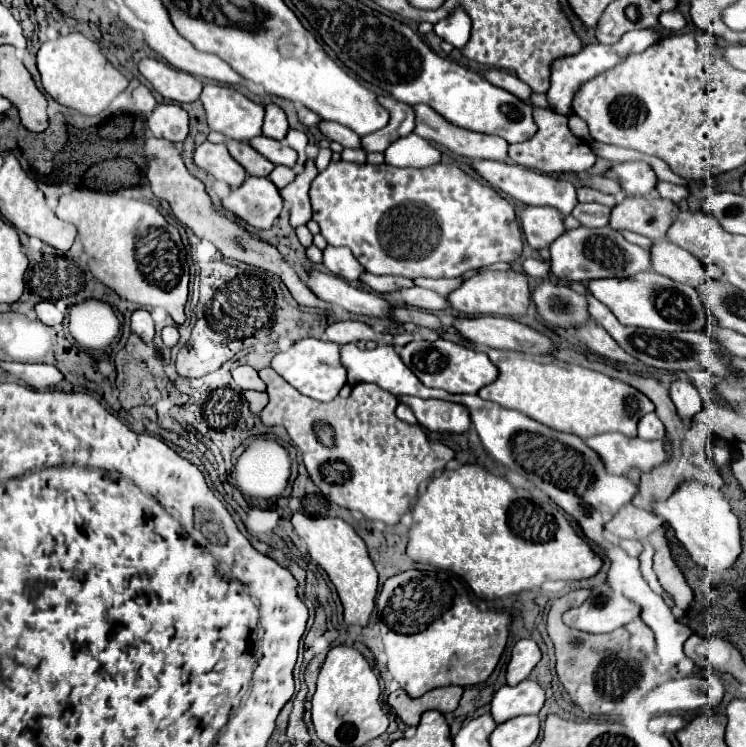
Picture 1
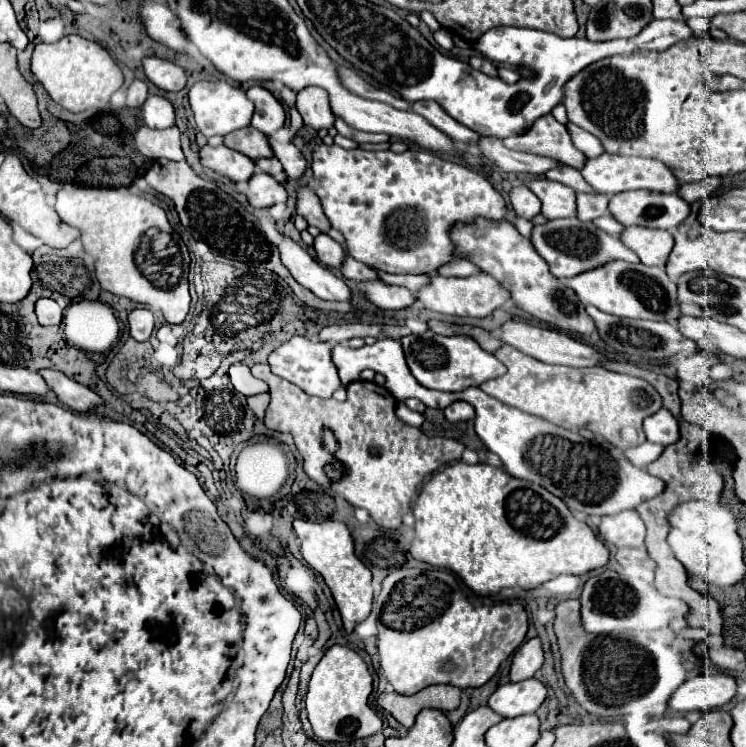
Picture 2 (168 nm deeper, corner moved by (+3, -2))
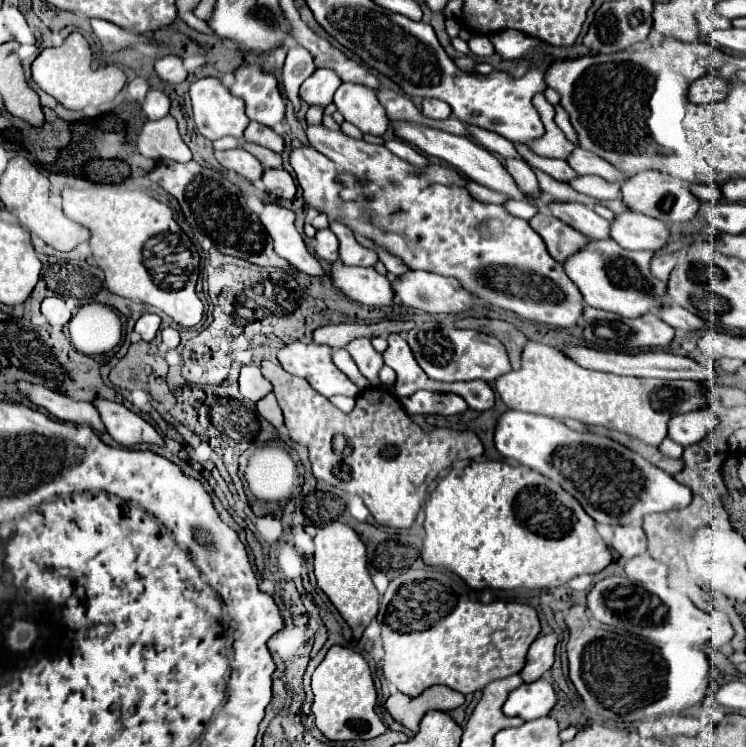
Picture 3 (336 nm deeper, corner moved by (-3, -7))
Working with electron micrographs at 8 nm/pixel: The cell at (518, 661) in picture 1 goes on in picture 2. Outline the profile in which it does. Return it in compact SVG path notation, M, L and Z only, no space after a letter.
M539 637L525 641L513 655L511 663L511 681L523 681L535 675L535 671L543 665L543 649Z

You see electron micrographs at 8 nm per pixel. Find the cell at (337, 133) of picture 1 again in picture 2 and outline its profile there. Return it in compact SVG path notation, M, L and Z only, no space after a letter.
M303 89L297 93L297 111L303 117L303 123L313 131L329 131L335 125L329 99L323 89Z

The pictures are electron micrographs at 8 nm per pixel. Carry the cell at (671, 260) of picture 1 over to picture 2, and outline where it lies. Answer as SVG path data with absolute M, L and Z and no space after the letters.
M633 225L623 231L621 241L639 255L643 265L655 267L665 267L673 249L673 235L661 229L641 229Z

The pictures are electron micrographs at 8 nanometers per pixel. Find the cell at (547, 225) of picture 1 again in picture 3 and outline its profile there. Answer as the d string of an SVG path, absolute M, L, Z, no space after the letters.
M505 158L505 168L511 172L511 176L515 178L517 186L523 192L527 192L527 194L537 194L539 192L539 184L537 184L535 172L527 162L523 162L519 158Z

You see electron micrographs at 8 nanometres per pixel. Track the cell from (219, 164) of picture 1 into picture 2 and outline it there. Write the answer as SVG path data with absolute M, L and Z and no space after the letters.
M205 145L199 151L199 157L201 157L203 167L207 167L223 177L229 177L235 183L249 181L249 177L255 173L255 163L249 161L249 157L229 149L225 145L219 145L219 147Z

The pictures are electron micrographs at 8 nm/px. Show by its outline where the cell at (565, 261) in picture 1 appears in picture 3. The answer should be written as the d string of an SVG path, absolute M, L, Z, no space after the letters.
M537 212L529 220L529 224L543 238L549 254L557 262L563 262L563 258L567 258L571 250L579 250L579 246L583 246L583 242L589 240L571 226L567 226L563 220L551 216L549 212Z

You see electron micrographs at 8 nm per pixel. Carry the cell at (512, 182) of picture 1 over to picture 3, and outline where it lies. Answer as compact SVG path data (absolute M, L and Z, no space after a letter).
M553 200L549 204L549 212L555 214L557 218L561 218L563 222L567 222L571 228L585 234L587 238L591 238L591 240L609 238L609 222L605 218L601 218L599 214L595 214L585 204L577 204L577 202L563 204L563 202Z

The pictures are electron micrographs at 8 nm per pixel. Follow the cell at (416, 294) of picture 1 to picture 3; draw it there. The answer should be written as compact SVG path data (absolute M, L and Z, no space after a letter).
M331 262L329 278L347 298L367 306L387 306L393 302L391 282L379 274L373 266L345 266L343 262Z

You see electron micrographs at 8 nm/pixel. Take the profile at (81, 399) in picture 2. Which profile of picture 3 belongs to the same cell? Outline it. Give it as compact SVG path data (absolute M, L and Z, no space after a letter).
M93 402L93 404L99 410L109 436L121 446L127 446L127 448L137 444L165 446L157 430L139 414L125 408L123 404L117 404L117 402Z

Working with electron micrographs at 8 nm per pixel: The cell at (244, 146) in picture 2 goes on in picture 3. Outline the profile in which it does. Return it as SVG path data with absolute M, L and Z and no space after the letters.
M249 122L247 130L245 130L245 140L261 144L261 146L273 150L273 152L279 152L279 154L283 152L283 146L285 146L283 136L279 136L273 128L263 126L259 122Z

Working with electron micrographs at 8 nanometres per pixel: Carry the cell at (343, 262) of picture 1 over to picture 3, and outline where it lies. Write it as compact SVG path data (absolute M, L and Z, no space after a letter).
M325 228L325 230L317 230L315 238L313 238L313 248L315 248L315 254L327 262L333 262L333 260L339 260L339 250L337 250L337 238L335 234Z

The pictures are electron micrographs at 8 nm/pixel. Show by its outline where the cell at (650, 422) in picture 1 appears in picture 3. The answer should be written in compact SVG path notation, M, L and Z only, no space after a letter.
M711 408L679 414L671 418L669 436L681 446L689 446L689 444L701 442L713 428L719 426L719 422L721 422L719 416Z

